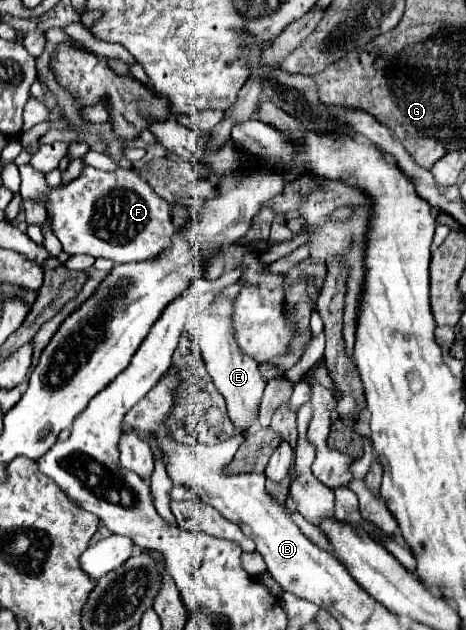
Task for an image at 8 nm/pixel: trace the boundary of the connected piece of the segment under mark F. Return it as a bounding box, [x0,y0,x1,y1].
[21,165,173,263]

